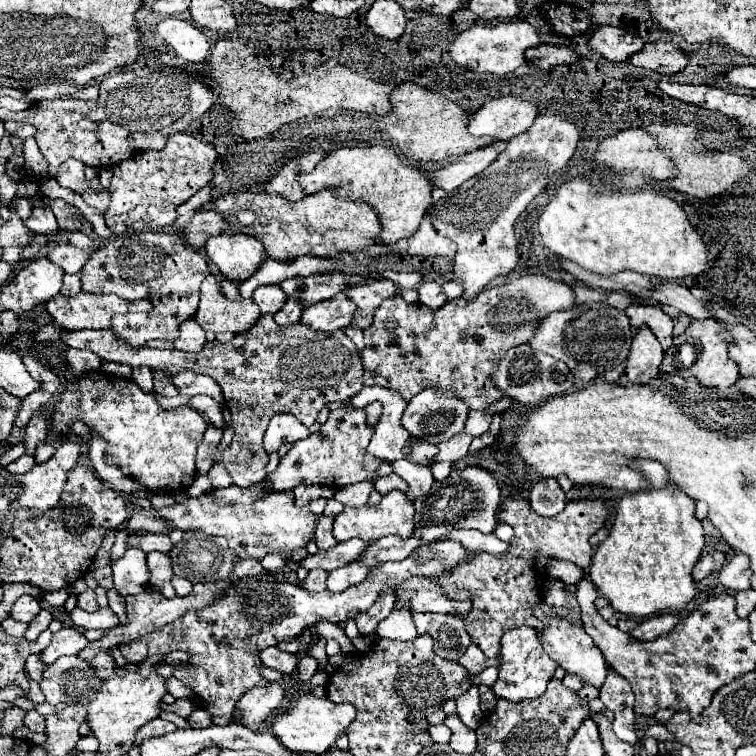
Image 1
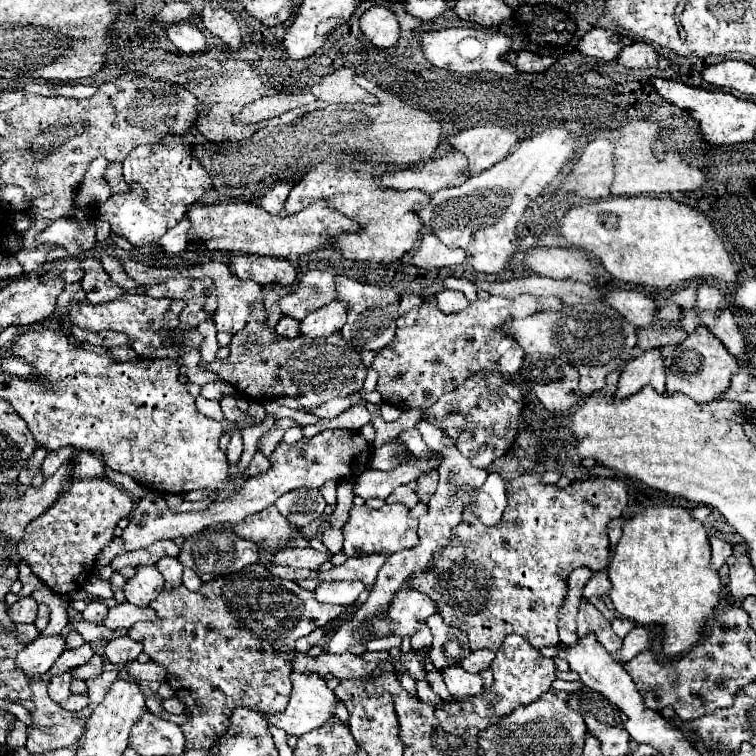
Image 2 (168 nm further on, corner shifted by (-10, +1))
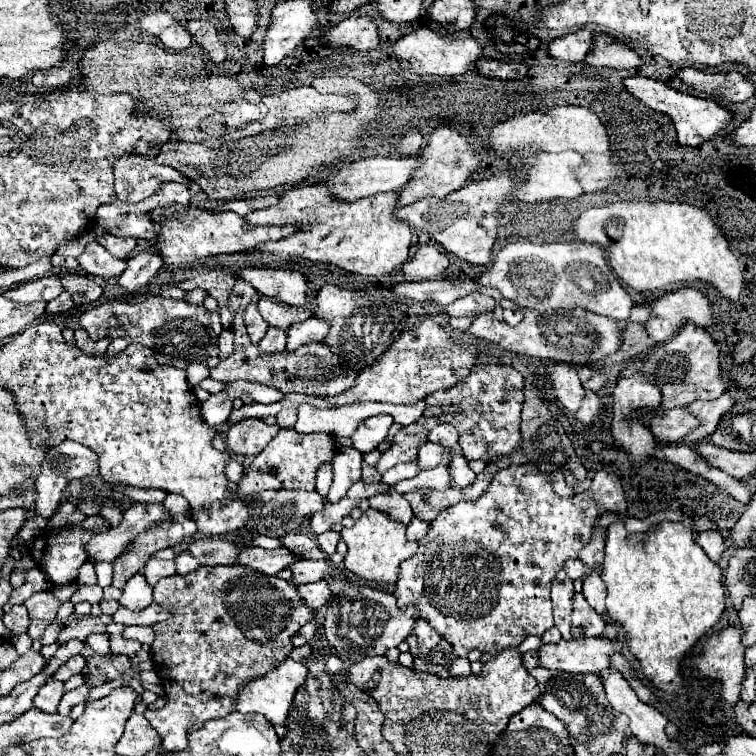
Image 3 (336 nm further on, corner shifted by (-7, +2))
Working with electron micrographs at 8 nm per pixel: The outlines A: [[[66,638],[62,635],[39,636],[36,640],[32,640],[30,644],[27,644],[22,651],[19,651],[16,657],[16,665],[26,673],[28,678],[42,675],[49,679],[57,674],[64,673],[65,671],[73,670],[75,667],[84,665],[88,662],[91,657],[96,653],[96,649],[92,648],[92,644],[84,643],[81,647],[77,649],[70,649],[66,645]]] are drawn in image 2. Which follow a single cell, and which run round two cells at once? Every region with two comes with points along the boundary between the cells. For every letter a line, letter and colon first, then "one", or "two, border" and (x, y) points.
A: two, border (69, 648), (53, 663), (45, 675)

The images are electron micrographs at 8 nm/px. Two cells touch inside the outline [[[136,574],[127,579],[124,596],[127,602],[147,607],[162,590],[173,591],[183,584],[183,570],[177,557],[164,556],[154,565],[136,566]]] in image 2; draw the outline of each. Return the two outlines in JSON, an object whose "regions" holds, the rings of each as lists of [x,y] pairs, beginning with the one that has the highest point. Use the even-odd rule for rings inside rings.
{"regions":[[[[164,556],[155,564],[159,573],[162,573],[165,591],[173,591],[182,586],[185,567],[182,566],[177,557]]],[[[154,565],[136,566],[136,574],[127,579],[124,596],[127,602],[138,607],[147,607],[164,590],[162,573]]]]}

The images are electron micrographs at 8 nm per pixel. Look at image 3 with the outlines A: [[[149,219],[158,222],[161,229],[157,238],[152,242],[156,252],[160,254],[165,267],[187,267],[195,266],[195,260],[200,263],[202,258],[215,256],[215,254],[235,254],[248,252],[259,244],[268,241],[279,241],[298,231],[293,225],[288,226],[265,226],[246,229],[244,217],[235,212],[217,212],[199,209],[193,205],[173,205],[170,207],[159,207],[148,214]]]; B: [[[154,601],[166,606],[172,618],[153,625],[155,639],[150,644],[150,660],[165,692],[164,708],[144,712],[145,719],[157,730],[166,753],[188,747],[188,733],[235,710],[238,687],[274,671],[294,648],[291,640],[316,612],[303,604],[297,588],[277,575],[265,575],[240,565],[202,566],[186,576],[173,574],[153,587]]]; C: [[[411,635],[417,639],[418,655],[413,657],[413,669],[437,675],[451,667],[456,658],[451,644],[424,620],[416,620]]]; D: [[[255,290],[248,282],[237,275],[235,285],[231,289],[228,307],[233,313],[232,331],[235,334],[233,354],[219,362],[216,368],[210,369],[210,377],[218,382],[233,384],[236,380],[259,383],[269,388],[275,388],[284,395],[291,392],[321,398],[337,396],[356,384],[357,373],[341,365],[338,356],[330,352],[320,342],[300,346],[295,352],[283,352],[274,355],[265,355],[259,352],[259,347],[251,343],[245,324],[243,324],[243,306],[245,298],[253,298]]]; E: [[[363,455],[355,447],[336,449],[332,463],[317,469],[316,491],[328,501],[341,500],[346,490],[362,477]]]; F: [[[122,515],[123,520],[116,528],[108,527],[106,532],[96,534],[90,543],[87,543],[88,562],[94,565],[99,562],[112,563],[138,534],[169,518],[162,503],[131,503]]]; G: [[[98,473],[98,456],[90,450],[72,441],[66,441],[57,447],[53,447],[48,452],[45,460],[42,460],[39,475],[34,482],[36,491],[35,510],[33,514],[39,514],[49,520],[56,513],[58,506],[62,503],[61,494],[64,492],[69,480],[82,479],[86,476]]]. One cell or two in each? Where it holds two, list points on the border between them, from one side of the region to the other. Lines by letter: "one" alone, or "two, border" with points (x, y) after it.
A: one
B: one
C: one
D: one
E: two, border (332, 463), (333, 479), (325, 497)
F: one
G: one

